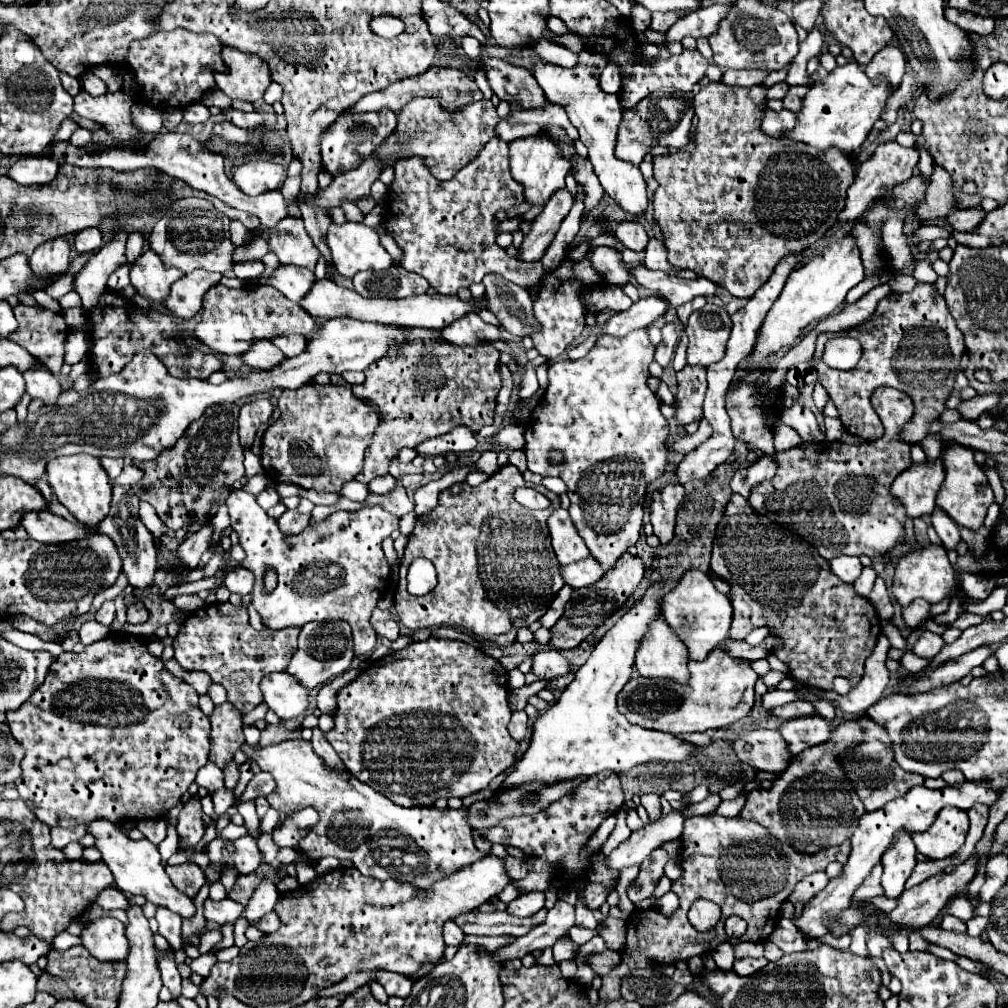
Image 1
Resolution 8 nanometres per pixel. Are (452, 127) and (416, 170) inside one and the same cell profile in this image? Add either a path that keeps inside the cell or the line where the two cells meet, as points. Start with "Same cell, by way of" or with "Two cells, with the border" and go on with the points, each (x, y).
Two cells, with the border (392, 165), (394, 165), (396, 159), (402, 157), (423, 157), (430, 173), (434, 177), (439, 178), (439, 180), (444, 181)

